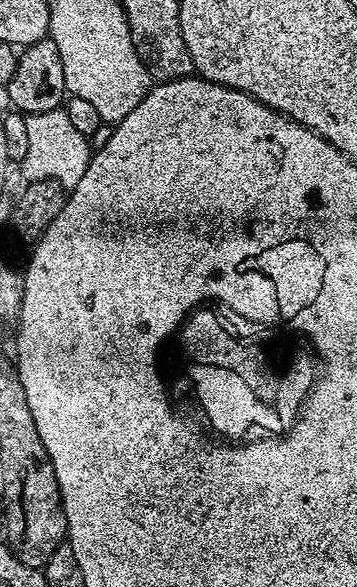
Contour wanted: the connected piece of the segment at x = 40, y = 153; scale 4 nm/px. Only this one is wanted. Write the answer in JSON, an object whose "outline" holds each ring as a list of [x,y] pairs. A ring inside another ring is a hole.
{"outline":[[[64,107],[27,114],[26,140],[26,159],[18,165],[24,172],[25,182],[56,180],[65,191],[78,187],[78,179],[86,175],[86,167],[92,162],[94,149],[89,138],[70,123]]]}

